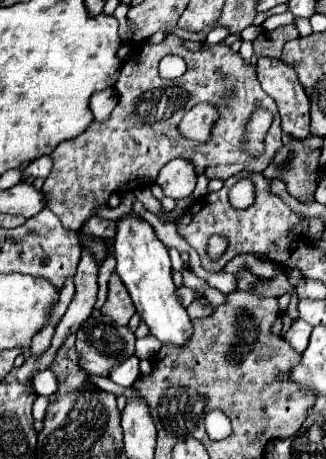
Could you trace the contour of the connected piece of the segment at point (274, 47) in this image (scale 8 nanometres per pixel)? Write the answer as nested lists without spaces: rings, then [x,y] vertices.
[[[283,25],[275,31],[263,31],[255,41],[253,41],[253,49],[255,49],[255,55],[257,57],[275,57],[275,59],[281,59],[281,49],[287,41],[291,39],[297,39],[299,33],[293,25]]]

